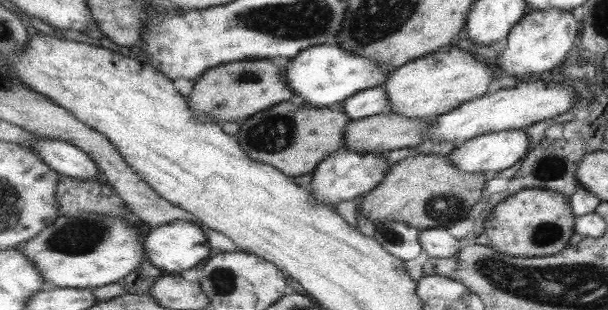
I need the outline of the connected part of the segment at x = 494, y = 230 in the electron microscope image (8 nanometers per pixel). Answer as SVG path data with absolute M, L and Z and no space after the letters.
M530 188L521 190L495 205L492 215L489 215L483 223L482 230L489 238L487 245L503 255L523 258L544 257L557 254L569 245L569 238L574 233L574 217L568 197L553 190Z

